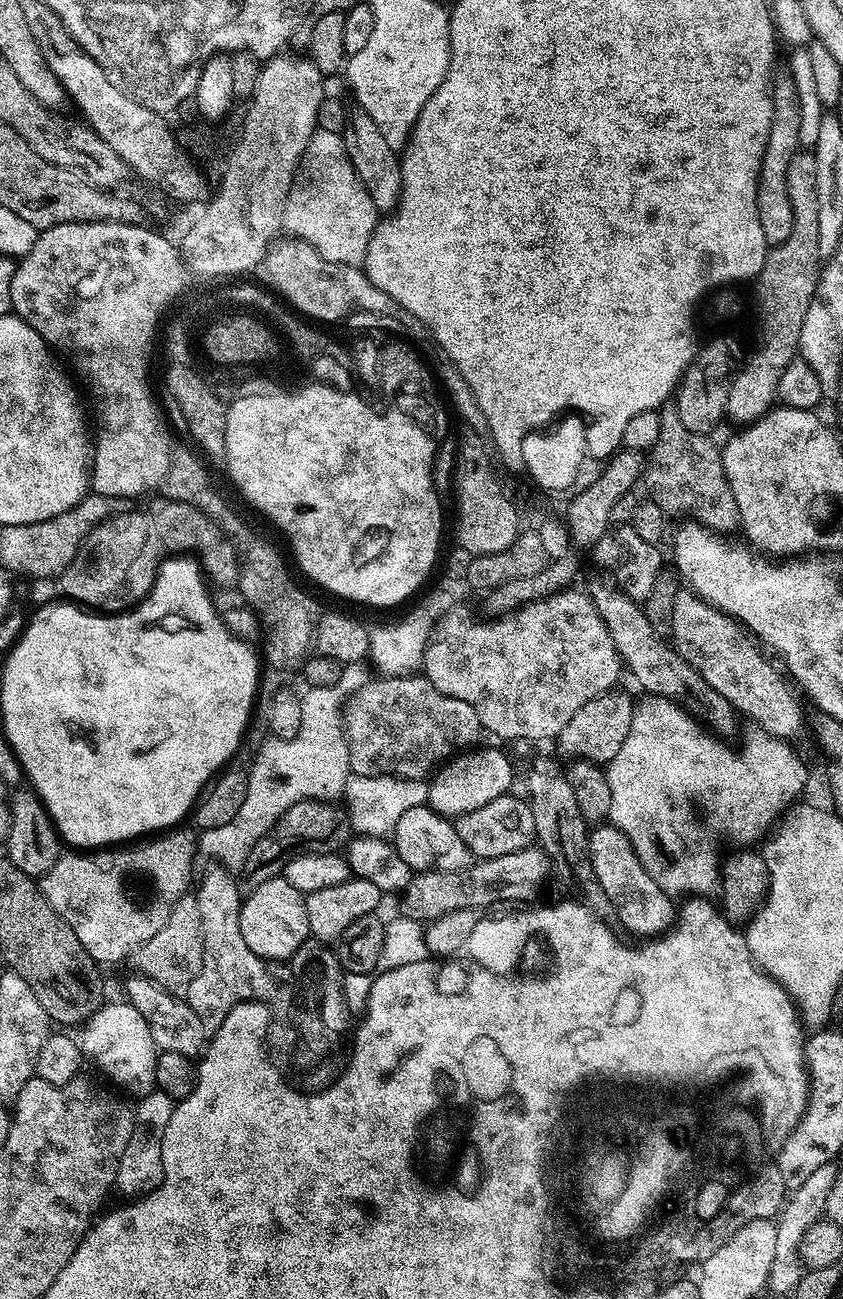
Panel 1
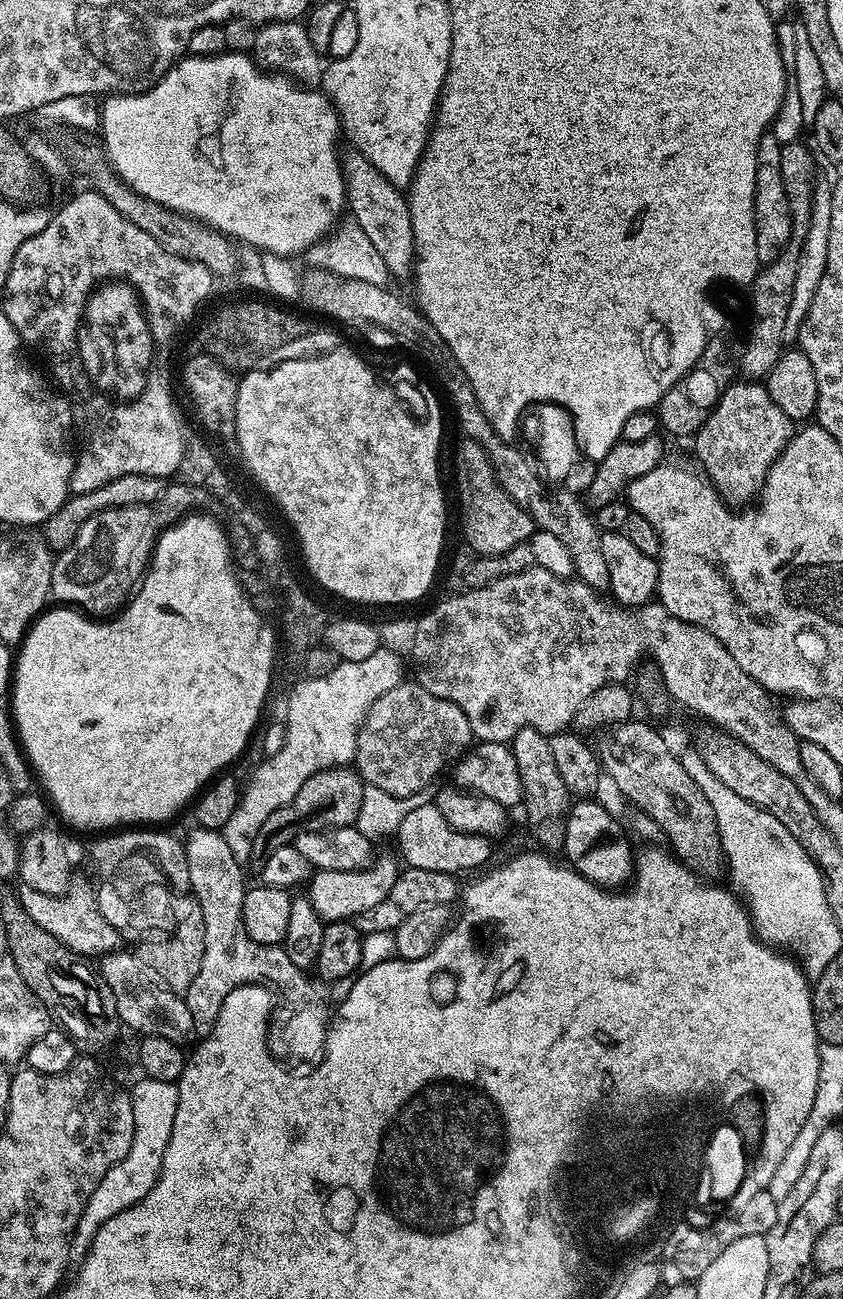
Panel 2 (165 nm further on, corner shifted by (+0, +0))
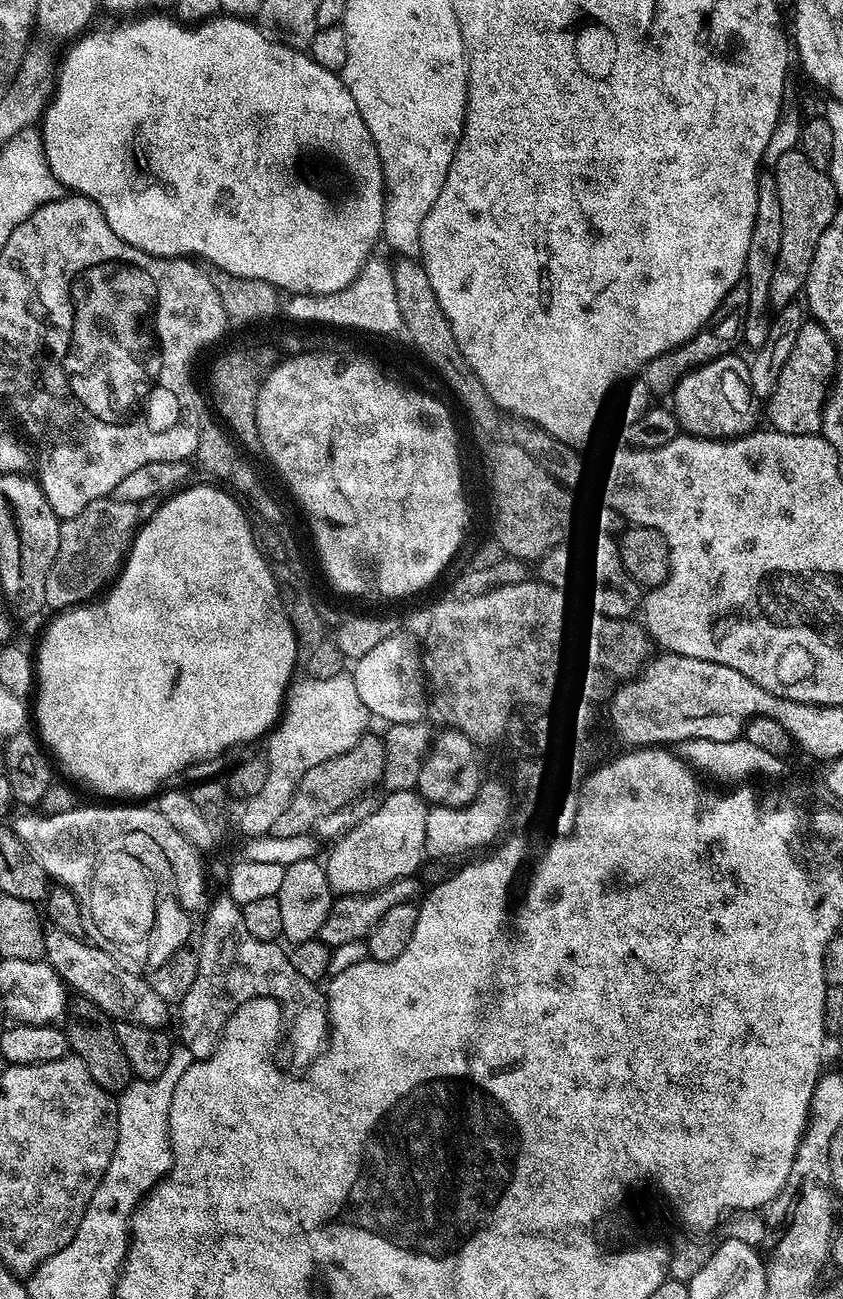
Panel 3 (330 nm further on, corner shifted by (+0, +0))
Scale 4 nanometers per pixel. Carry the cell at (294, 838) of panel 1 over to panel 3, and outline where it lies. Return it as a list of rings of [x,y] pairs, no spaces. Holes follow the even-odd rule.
[[[366,734],[346,754],[338,754],[334,758],[326,758],[326,762],[318,762],[314,770],[310,770],[300,779],[300,785],[290,798],[290,806],[274,821],[270,833],[274,838],[287,838],[294,835],[311,833],[316,824],[326,818],[326,814],[334,814],[334,810],[342,810],[347,804],[355,804],[365,795],[367,788],[379,785],[384,779],[384,744],[379,735]]]

